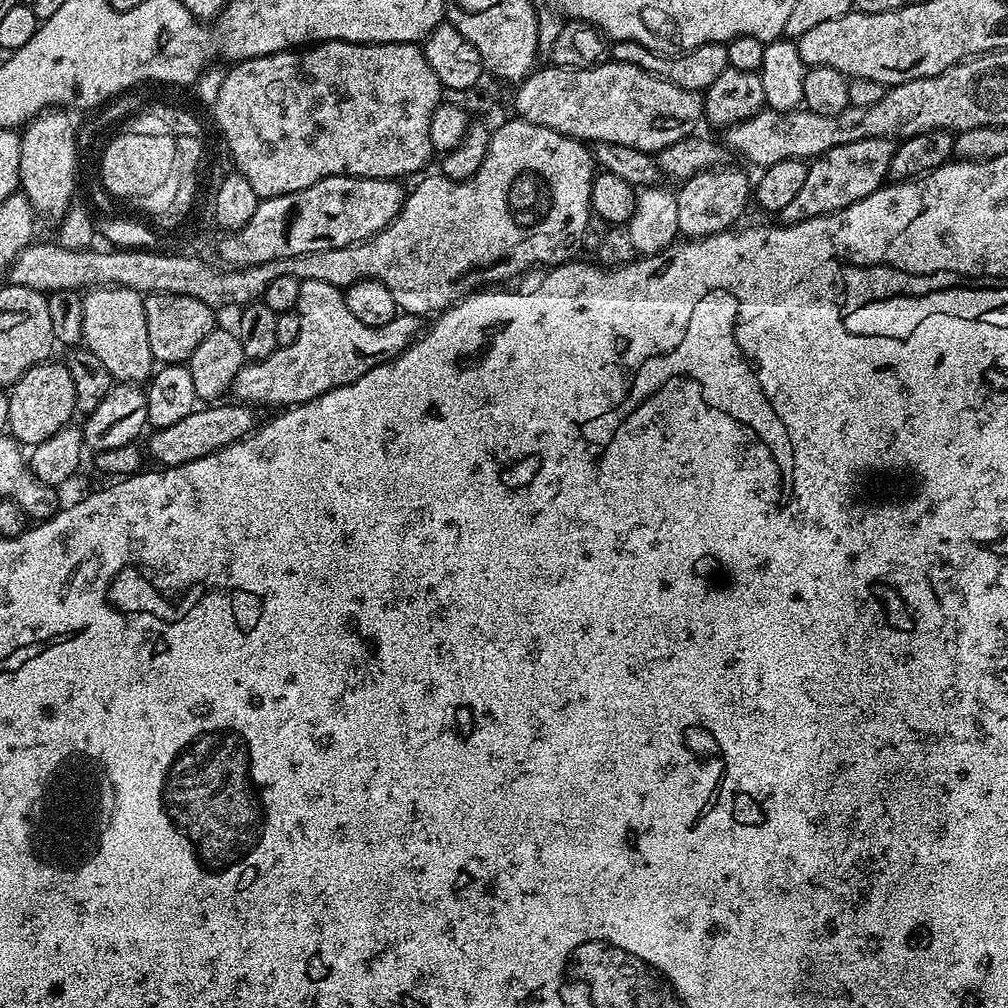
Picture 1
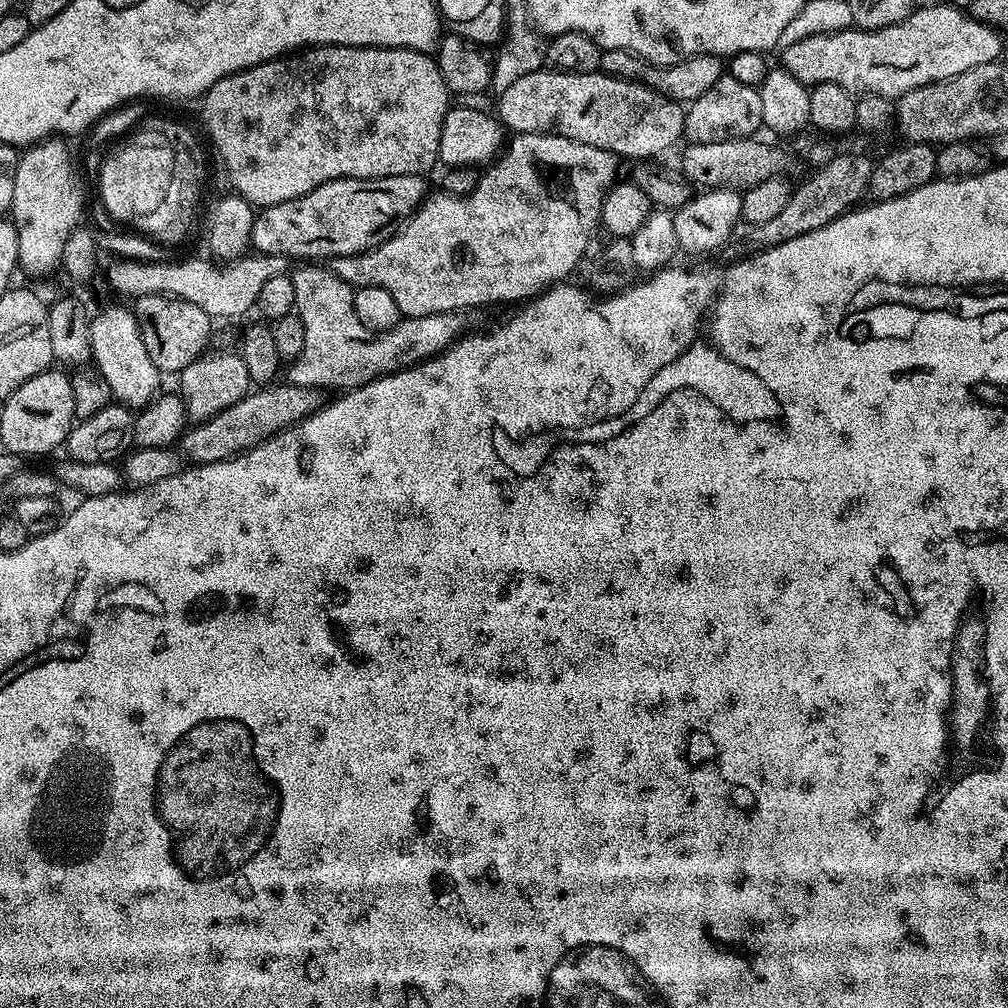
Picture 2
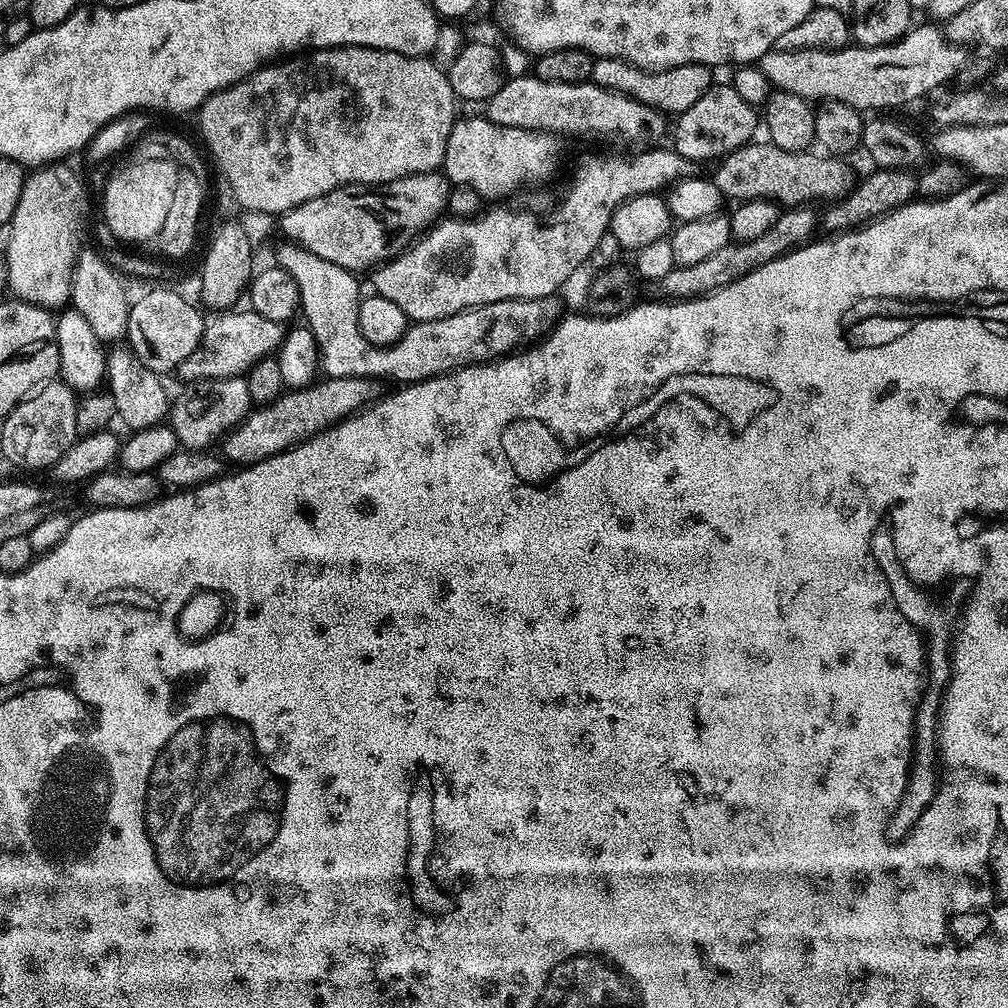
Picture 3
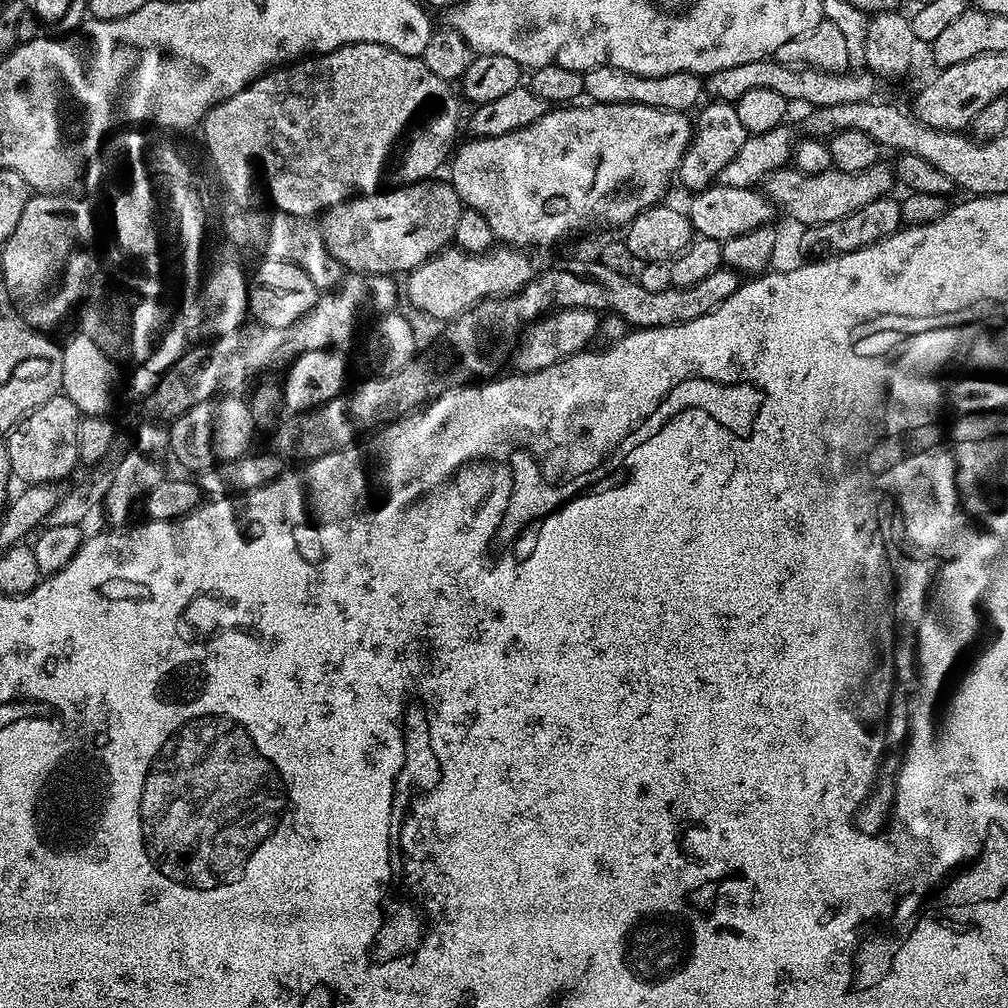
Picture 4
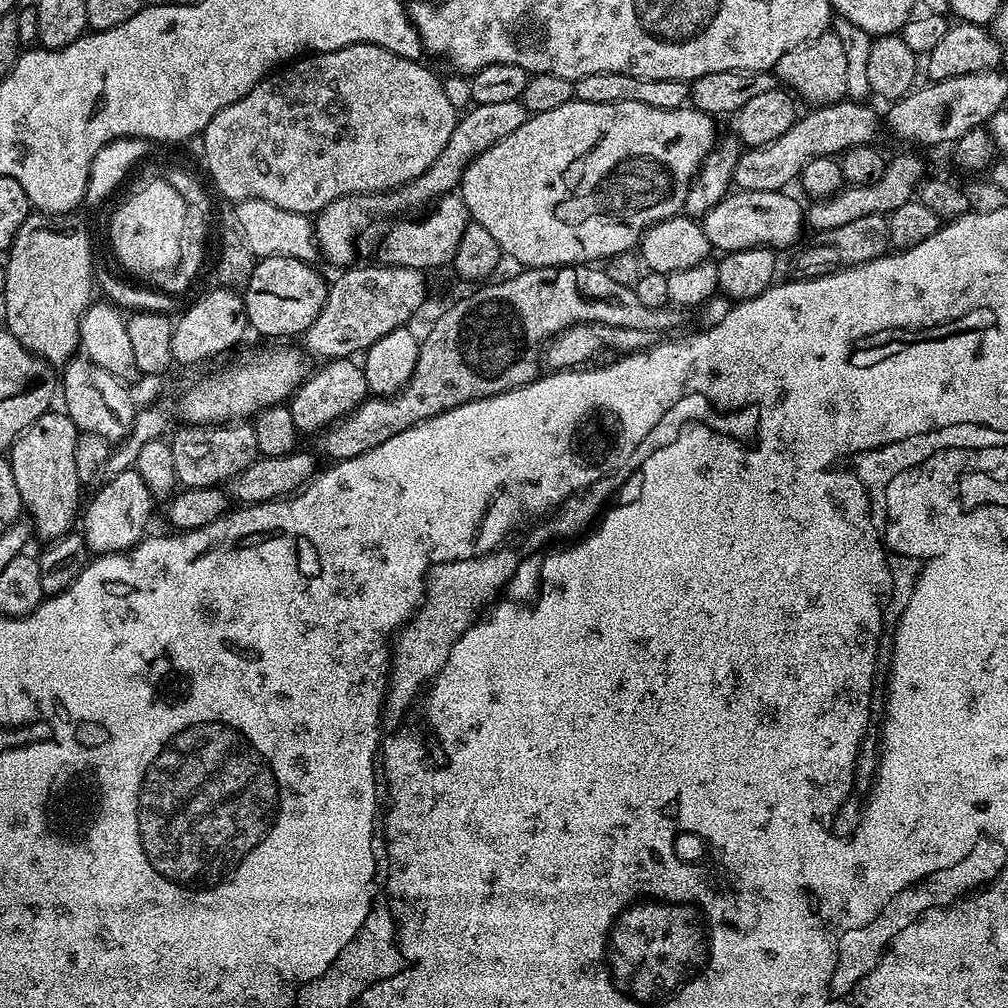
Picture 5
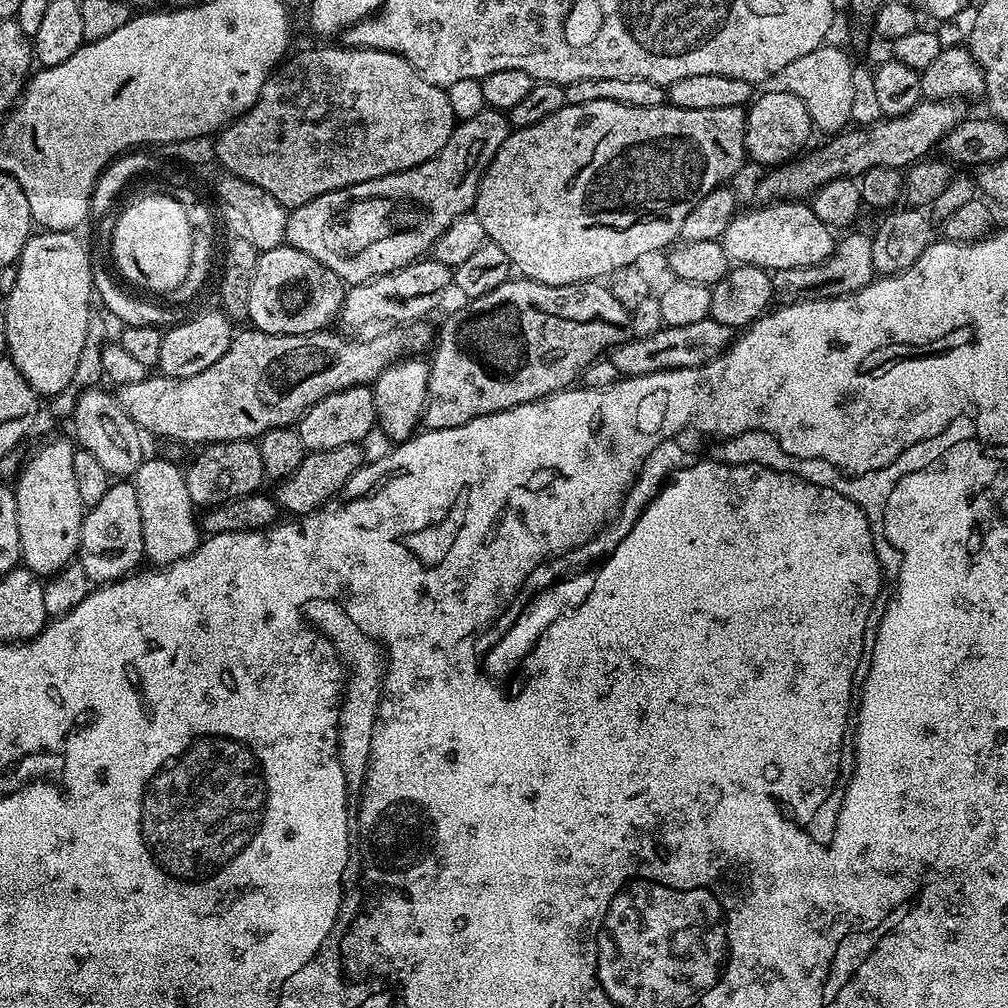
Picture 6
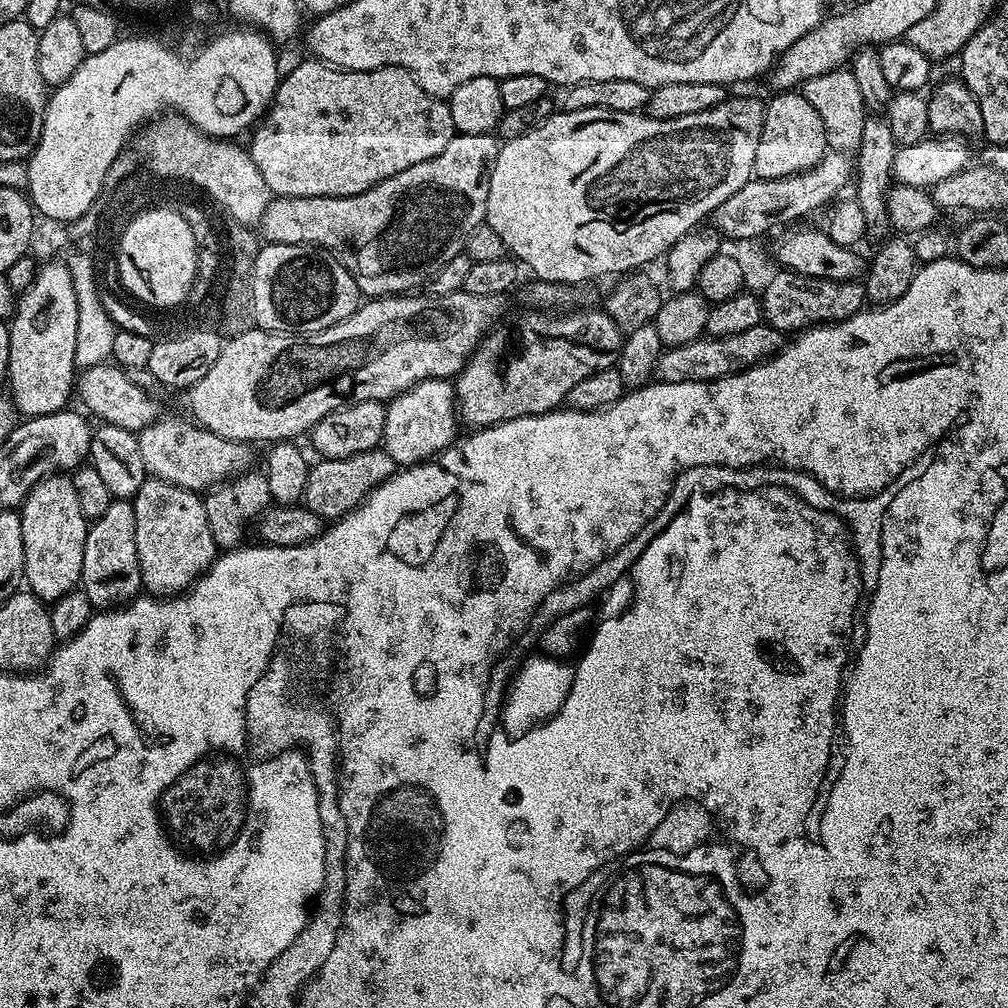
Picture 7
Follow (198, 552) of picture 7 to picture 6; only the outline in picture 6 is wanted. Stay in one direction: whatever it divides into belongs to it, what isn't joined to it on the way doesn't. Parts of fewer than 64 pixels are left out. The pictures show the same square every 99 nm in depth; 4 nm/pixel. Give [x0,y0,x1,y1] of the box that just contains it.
[131,457,202,566]

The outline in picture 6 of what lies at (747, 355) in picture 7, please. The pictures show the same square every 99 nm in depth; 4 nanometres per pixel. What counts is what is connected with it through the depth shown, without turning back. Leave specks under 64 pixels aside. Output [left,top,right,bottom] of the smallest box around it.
[610,318,734,377]

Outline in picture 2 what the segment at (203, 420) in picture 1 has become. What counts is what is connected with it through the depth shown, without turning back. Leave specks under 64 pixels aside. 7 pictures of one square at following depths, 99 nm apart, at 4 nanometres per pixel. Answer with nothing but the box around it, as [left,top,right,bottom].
[182,382,326,465]

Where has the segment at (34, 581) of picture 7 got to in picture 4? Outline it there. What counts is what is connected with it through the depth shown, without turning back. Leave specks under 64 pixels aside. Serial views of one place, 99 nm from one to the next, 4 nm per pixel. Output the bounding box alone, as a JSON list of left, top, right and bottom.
[6,394,81,485]

